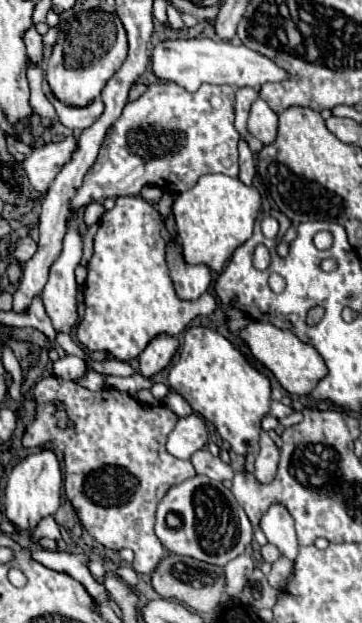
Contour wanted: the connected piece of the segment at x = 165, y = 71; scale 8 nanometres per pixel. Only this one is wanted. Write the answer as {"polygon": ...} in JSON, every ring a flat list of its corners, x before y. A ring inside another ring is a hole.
{"polygon":[[206,37,196,39,176,39,164,41,152,49,152,67,156,77,164,81,174,81,186,91,194,93,202,83,208,85,230,85,230,87,252,87,260,89,264,83,276,83,290,79,290,73,276,65,272,59,248,49,236,41,214,41]]}

